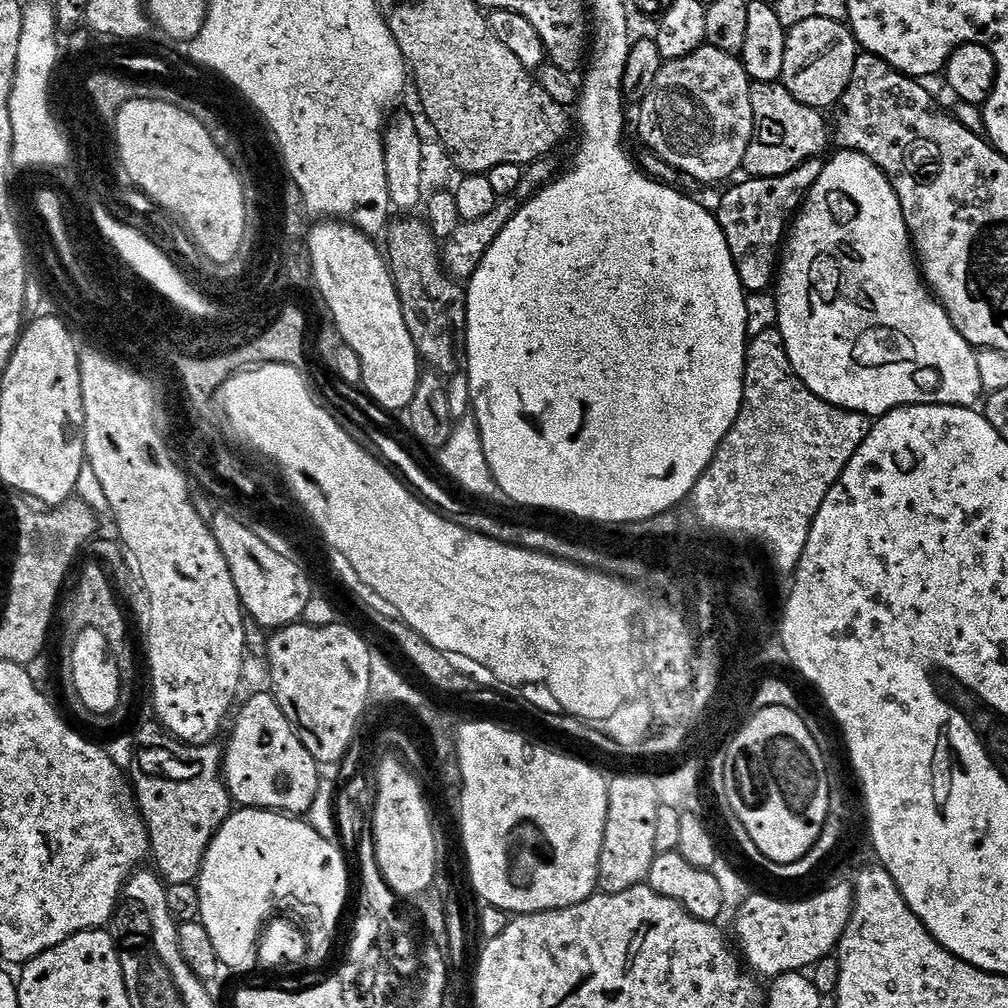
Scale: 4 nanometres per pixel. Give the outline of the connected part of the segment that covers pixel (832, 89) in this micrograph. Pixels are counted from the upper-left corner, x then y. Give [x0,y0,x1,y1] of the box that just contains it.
[780,18,858,110]

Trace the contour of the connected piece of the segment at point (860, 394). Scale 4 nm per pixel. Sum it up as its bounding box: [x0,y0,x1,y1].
[774,150,982,418]

